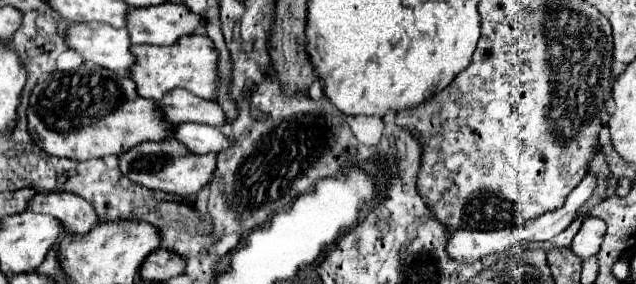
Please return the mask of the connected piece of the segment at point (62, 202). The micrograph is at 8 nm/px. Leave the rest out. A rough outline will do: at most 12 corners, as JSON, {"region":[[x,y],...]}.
{"region":[[41,192],[31,210],[55,216],[69,232],[99,224],[93,204],[75,192]]}

